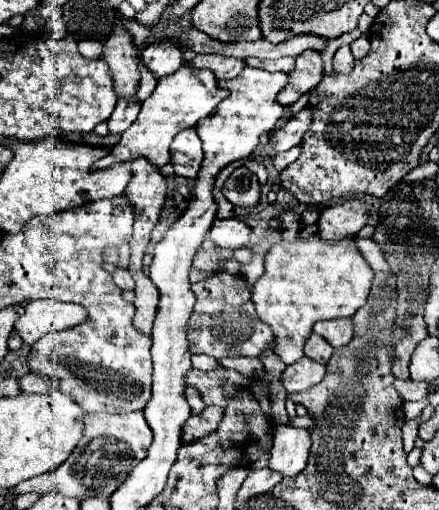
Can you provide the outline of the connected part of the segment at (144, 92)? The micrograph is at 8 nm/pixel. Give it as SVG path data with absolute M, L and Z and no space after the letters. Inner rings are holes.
M140 62L140 68L142 68L142 84L138 86L138 96L140 96L140 100L146 100L154 92L158 80L156 80L156 76L150 76L150 72L146 72L142 62Z

